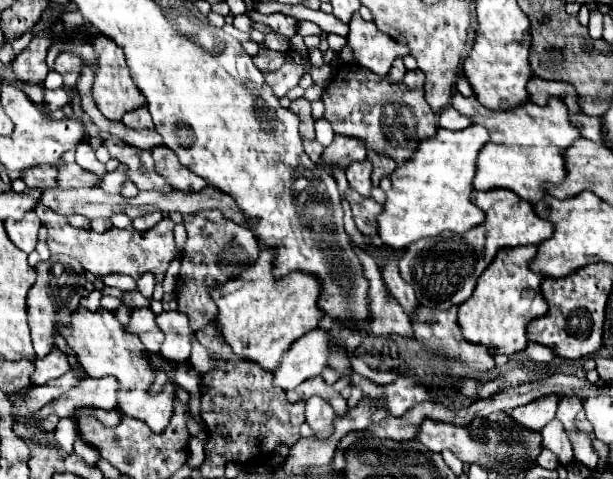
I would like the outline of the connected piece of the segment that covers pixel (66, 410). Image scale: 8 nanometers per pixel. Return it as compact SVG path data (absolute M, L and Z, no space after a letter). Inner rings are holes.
M87 377L81 383L77 383L73 389L63 393L59 399L47 403L47 407L43 407L35 419L19 419L19 421L21 423L35 423L37 419L47 417L51 413L55 413L59 417L71 417L75 407L83 407L83 405L93 405L93 407L105 409L105 411L115 409L117 407L115 379L111 379L111 377L89 379Z

